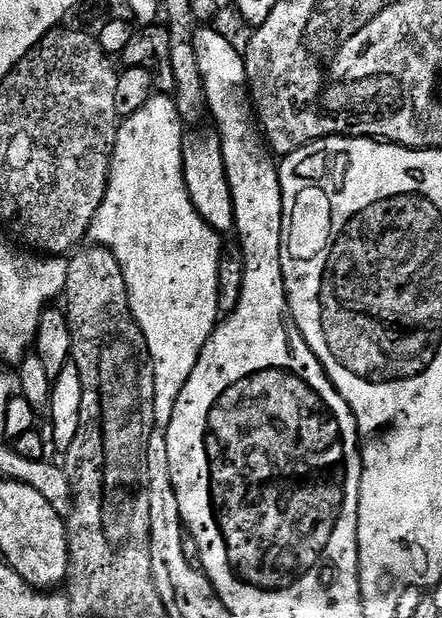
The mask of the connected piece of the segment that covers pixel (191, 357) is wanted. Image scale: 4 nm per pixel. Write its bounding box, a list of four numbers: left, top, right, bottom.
[92,107,222,415]

